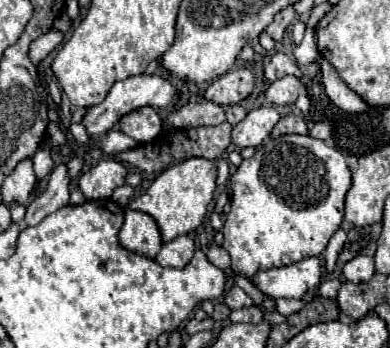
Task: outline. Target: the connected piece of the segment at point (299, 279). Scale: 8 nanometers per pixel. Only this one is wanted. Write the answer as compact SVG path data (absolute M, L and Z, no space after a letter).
M307 257L287 267L261 271L253 277L253 283L259 287L261 293L273 299L301 299L311 287L317 287L321 283L321 275L321 259Z

